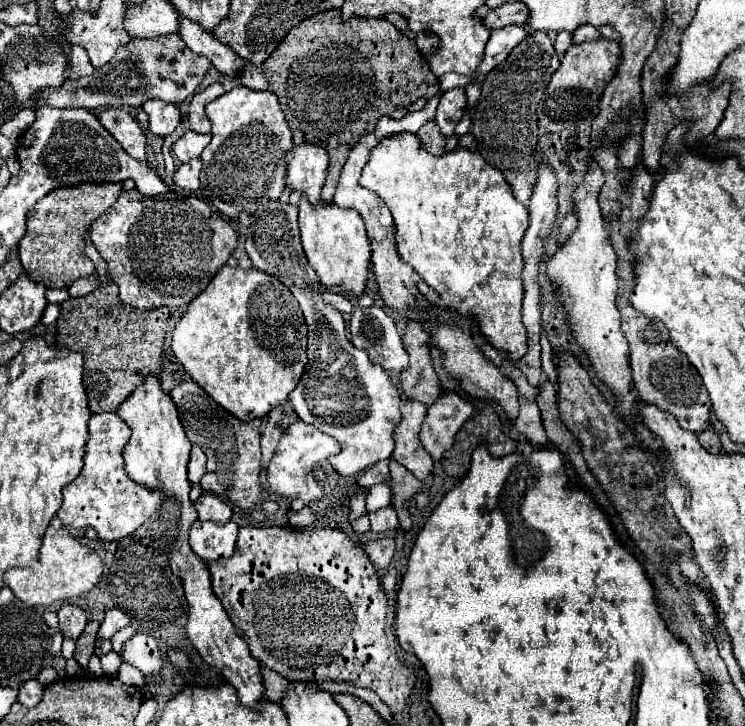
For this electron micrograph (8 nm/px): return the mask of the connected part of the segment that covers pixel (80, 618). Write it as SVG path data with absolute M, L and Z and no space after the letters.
M62 604L62 608L58 610L58 620L60 620L62 634L70 636L70 638L78 638L88 622L86 612L72 604Z

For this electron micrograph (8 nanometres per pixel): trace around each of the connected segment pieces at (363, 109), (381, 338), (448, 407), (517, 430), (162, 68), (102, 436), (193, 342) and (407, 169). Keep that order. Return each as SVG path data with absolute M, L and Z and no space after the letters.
M328 10L300 22L288 32L288 36L262 66L256 68L254 64L246 64L238 82L250 90L274 92L278 96L290 130L298 128L304 134L304 142L326 146L330 154L330 166L326 184L322 188L324 204L332 202L340 170L348 160L348 152L362 136L366 136L366 132L374 130L374 124L382 116L402 118L408 114L410 104L414 104L418 98L432 98L438 92L438 80L430 72L426 58L418 52L414 40L404 36L394 24L386 20L354 18L342 22L340 10Z
M354 308L350 318L350 342L368 352L370 362L388 372L408 368L408 352L402 346L394 320L384 308Z
M442 392L434 406L428 406L428 416L422 424L420 440L426 452L440 460L454 444L456 432L472 416L472 404L454 392Z
M504 362L500 366L500 370L518 386L518 394L520 394L520 414L518 414L514 426L510 428L510 438L518 440L520 436L524 436L532 446L546 448L550 444L550 440L542 426L540 408L536 404L538 388L530 386L526 376L522 376L522 372L518 372L516 366L512 366L510 362Z
M176 34L160 36L154 40L132 38L132 42L122 46L116 52L114 60L104 68L98 68L94 70L94 74L78 80L66 80L62 88L48 90L38 100L46 106L86 110L94 110L100 106L140 108L150 98L160 98L170 104L182 104L190 94L194 94L194 90L206 76L208 68L210 60L190 52L190 48L186 48L182 38L178 38Z
M116 412L92 414L88 422L84 468L78 478L64 488L64 502L56 512L66 528L84 530L90 526L98 532L100 540L116 542L130 536L166 502L166 494L160 488L146 488L142 484L134 484L134 480L130 480L130 476L126 474L122 452L128 440L130 428Z
M222 266L214 280L206 286L198 300L192 300L186 314L172 334L172 352L182 362L200 388L218 402L226 412L242 422L266 418L276 406L288 402L288 394L296 388L306 366L306 322L292 292L278 278L256 268L242 270Z
M404 132L404 134L396 134L396 136L390 136L386 140L382 140L372 152L370 152L370 160L362 172L362 178L360 178L360 184L372 192L378 194L378 198L388 206L392 218L394 218L394 228L396 228L396 245L400 258L405 262L408 262L420 276L422 280L434 290L438 292L440 296L440 304L462 314L462 316L474 316L472 320L476 322L478 326L478 332L486 338L486 342L490 346L494 346L496 350L504 350L510 354L510 358L516 362L520 360L524 354L526 354L526 328L522 326L520 322L520 310L522 310L522 296L524 296L524 288L522 288L522 254L520 254L520 244L522 244L522 236L528 228L528 210L518 202L514 200L512 196L512 190L508 188L502 172L498 172L494 166L490 166L478 152L470 152L470 150L464 150L464 148L456 148L454 152L444 152L442 156L432 156L428 154L426 150L420 148L420 142L418 142L418 136L416 134L410 134L410 132Z

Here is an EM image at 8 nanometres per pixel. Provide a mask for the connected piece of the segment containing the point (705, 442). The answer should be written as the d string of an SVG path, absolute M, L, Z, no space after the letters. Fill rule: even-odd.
M710 426L708 430L704 430L700 436L698 436L702 448L706 448L708 452L714 452L714 454L720 454L722 452L722 446L720 446L720 440L718 440L718 432Z

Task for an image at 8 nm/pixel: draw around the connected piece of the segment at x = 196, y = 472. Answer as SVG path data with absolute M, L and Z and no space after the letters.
M192 446L192 456L188 462L188 480L192 484L198 484L204 472L206 472L206 456L200 450L200 446Z

